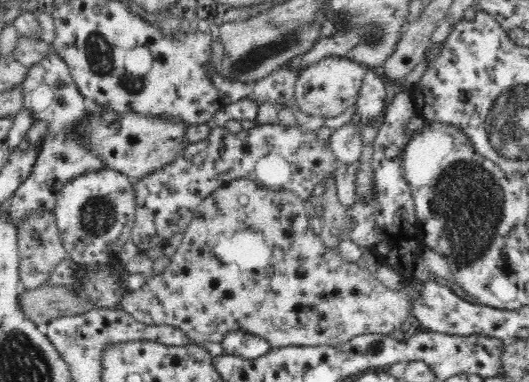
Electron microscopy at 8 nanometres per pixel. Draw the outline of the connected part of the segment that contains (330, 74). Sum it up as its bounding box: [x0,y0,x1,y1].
[294,58,371,118]

